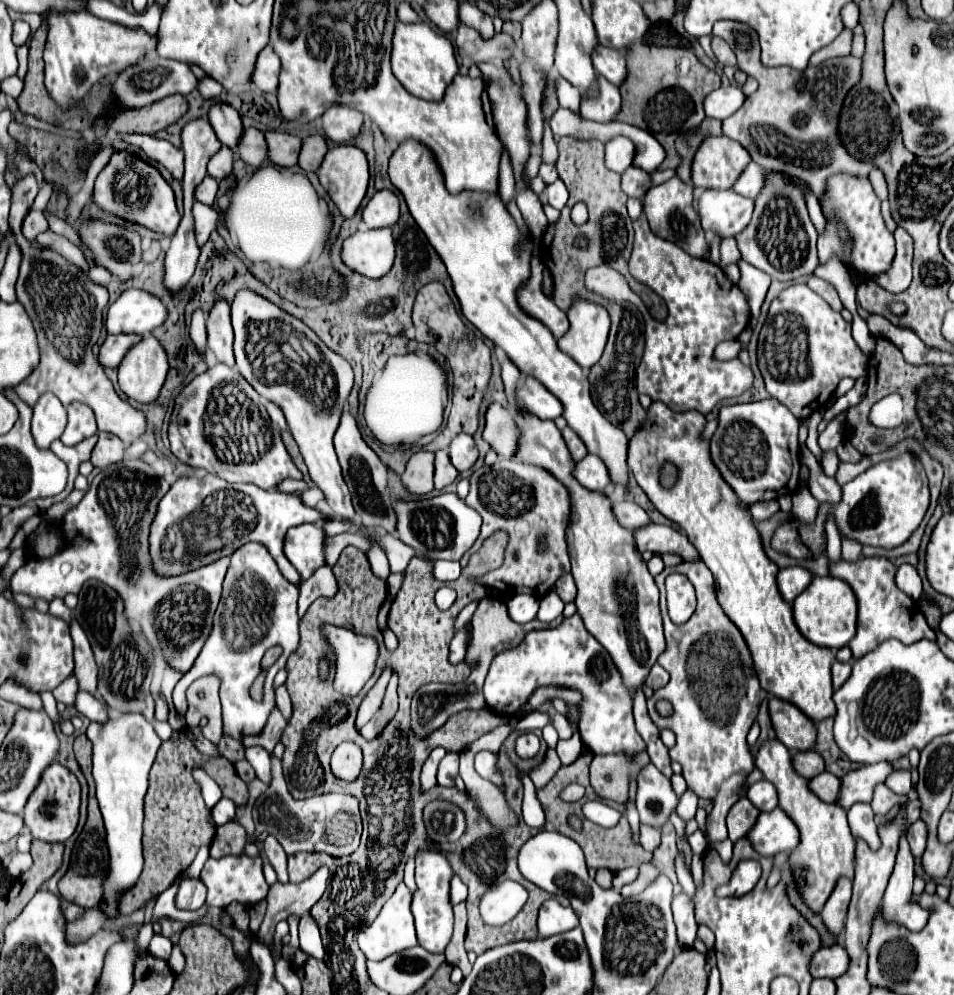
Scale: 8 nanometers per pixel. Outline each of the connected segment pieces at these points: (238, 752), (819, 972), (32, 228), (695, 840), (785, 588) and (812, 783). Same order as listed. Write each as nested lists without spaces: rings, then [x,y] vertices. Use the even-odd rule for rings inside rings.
[[[224,735],[218,743],[218,751],[222,757],[226,757],[228,761],[240,761],[244,759],[244,745],[228,735]]]
[[[836,943],[832,947],[822,947],[816,951],[816,955],[812,955],[810,971],[812,971],[814,979],[818,979],[818,977],[836,979],[846,969],[848,969],[848,953],[844,951],[844,947],[840,943]]]
[[[30,211],[26,217],[24,217],[24,225],[22,225],[22,235],[30,241],[34,241],[34,237],[38,233],[42,233],[44,229],[48,229],[48,221],[44,217],[42,211]]]
[[[694,831],[692,835],[688,835],[688,842],[694,854],[702,855],[704,853],[704,847],[706,847],[706,841],[704,841],[704,833]]]
[[[786,567],[778,571],[776,583],[784,601],[792,603],[812,581],[812,575],[804,567]]]
[[[828,771],[812,777],[808,781],[808,789],[818,795],[818,799],[826,801],[826,803],[836,803],[838,797],[838,789],[840,789],[840,779]]]

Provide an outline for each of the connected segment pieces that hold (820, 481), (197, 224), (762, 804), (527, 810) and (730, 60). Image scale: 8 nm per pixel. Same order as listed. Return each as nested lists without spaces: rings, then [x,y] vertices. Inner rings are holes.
[[[806,445],[800,447],[800,461],[810,471],[810,477],[808,477],[808,489],[810,489],[810,493],[820,503],[838,503],[840,497],[842,497],[840,485],[836,483],[834,477],[826,477],[824,475],[820,463],[816,461],[816,457],[810,453],[810,449]]]
[[[194,203],[192,205],[192,215],[194,215],[194,233],[196,233],[196,243],[198,247],[202,247],[210,233],[216,229],[218,225],[218,213],[210,207],[210,205],[204,205],[204,203]]]
[[[766,779],[756,781],[754,785],[748,787],[746,797],[752,801],[752,805],[758,811],[772,811],[778,805],[778,795],[776,789],[772,787],[772,783],[768,783]]]
[[[520,773],[522,785],[524,785],[524,805],[522,805],[522,819],[530,825],[530,827],[540,827],[540,823],[544,823],[544,813],[542,813],[542,805],[536,799],[536,787],[532,783],[532,779],[528,777],[528,773]]]
[[[712,37],[712,51],[722,65],[736,65],[736,57],[724,39]]]

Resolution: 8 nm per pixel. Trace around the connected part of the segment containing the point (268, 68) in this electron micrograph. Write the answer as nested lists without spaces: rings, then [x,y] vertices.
[[[270,45],[260,51],[260,57],[256,57],[256,71],[252,71],[252,83],[264,93],[276,93],[278,87],[278,73],[280,73],[280,59],[272,51]]]

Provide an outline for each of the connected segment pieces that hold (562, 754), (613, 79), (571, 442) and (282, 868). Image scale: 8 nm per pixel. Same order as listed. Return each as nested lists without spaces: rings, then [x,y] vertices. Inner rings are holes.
[[[574,733],[572,739],[568,739],[568,741],[562,741],[562,739],[560,739],[558,745],[556,745],[556,753],[558,753],[562,765],[574,763],[574,761],[580,757],[582,749],[584,749],[584,743],[582,743],[582,739],[580,739],[580,733]]]
[[[594,47],[592,63],[600,75],[604,75],[610,83],[620,85],[626,79],[626,59],[620,51],[612,47]]]
[[[564,427],[564,429],[562,429],[562,437],[564,437],[566,447],[568,447],[570,455],[572,455],[572,461],[580,461],[582,457],[586,457],[586,455],[588,455],[588,451],[586,451],[584,443],[578,439],[578,435],[576,435],[570,427]]]
[[[268,835],[266,841],[262,843],[264,847],[264,857],[270,861],[270,865],[274,867],[274,871],[278,873],[278,881],[280,883],[288,883],[288,871],[286,871],[286,853],[284,849],[280,847],[280,843]]]

